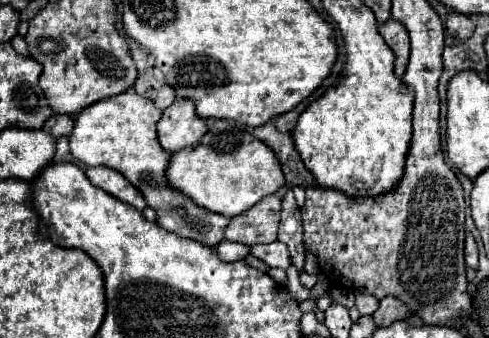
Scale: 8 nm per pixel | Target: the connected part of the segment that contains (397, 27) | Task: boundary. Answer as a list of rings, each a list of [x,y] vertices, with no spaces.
[[[385,21],[383,25],[379,25],[379,31],[383,35],[383,39],[387,41],[387,45],[393,49],[395,53],[395,77],[403,77],[407,61],[409,61],[409,35],[407,29],[399,23],[399,21]]]

